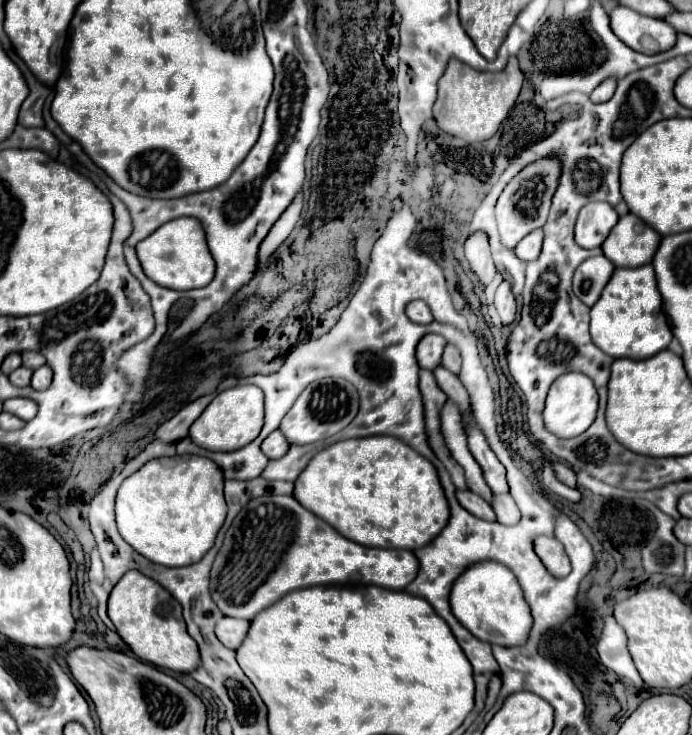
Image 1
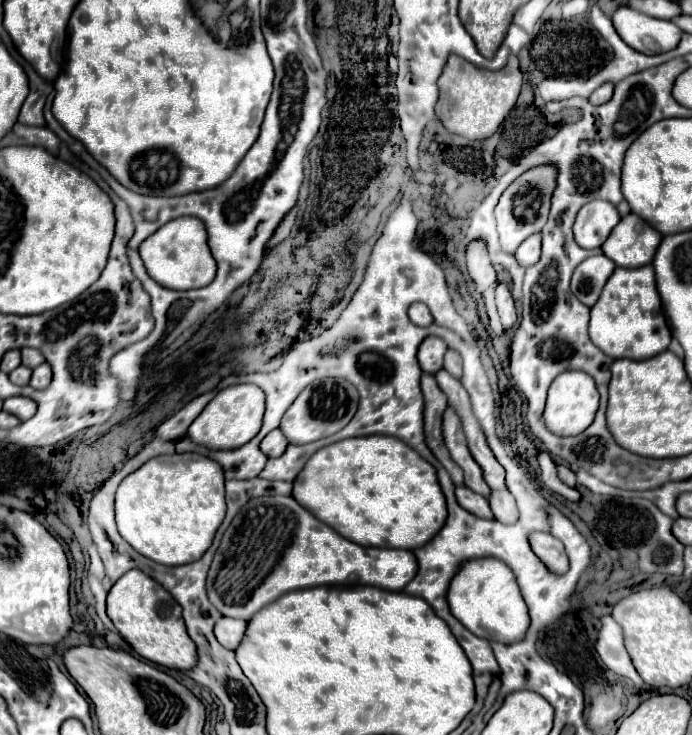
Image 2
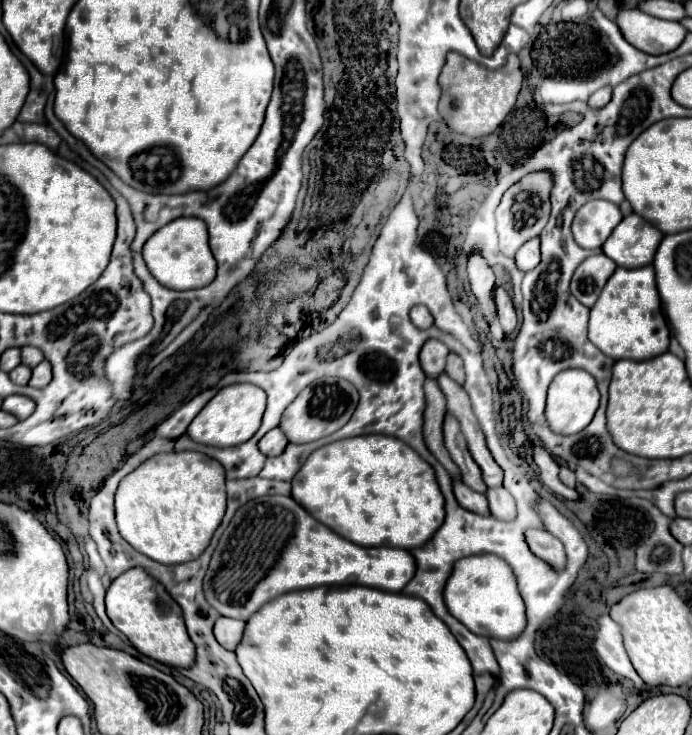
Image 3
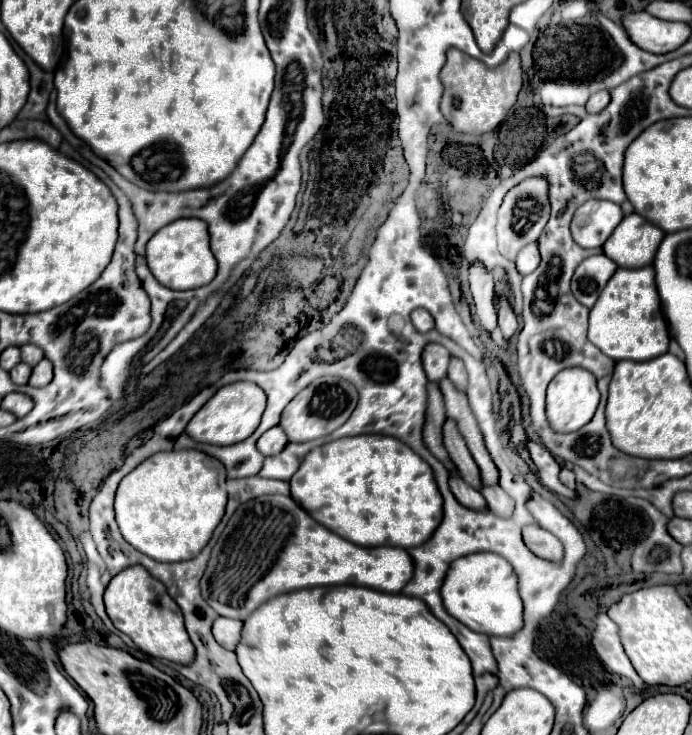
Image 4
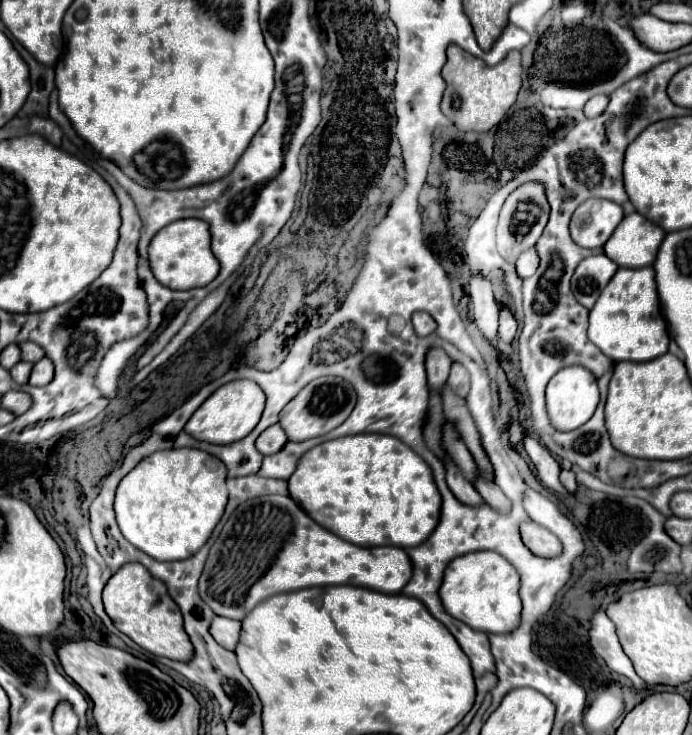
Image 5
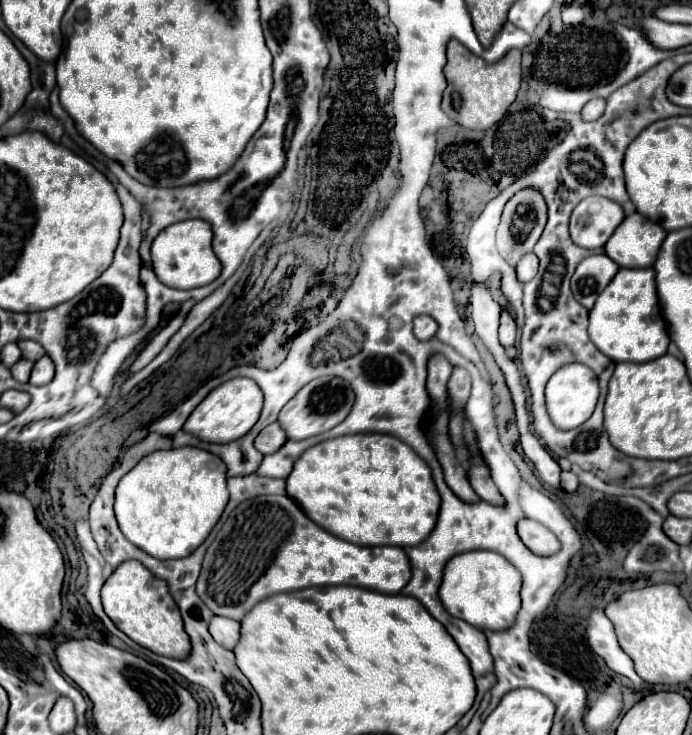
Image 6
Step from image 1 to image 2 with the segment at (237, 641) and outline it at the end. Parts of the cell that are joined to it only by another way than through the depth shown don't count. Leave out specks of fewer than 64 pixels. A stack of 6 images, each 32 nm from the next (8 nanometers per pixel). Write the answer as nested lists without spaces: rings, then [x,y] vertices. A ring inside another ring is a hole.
[[[220,618],[214,626],[214,634],[218,638],[218,642],[228,648],[228,650],[236,650],[246,634],[248,622],[244,620],[236,620],[236,618]]]

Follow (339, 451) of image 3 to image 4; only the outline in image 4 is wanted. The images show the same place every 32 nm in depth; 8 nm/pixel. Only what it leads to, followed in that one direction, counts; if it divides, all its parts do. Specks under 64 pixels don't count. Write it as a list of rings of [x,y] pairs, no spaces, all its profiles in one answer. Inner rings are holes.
[[[384,434],[340,438],[314,448],[292,476],[292,498],[320,524],[358,546],[414,548],[424,544],[442,522],[442,494],[432,468],[402,440]]]

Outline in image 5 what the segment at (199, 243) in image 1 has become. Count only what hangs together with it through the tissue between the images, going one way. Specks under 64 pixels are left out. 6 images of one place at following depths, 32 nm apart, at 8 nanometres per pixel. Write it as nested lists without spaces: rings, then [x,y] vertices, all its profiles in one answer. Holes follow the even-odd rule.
[[[186,218],[164,226],[148,246],[148,260],[156,280],[172,290],[192,290],[210,284],[218,276],[218,260],[210,250],[208,224],[198,218]]]

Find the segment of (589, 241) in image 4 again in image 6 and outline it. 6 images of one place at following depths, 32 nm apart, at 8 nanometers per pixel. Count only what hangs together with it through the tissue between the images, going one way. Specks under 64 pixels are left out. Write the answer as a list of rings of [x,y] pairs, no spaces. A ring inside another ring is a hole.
[[[602,196],[584,198],[572,212],[570,236],[582,248],[602,248],[622,220],[624,212],[620,204]]]

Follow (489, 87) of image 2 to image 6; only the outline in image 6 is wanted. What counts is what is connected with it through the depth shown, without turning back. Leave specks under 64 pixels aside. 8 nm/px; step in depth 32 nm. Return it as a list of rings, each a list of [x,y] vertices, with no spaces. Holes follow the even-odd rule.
[[[454,40],[448,44],[448,62],[444,66],[448,88],[444,90],[442,110],[466,130],[488,130],[504,118],[510,104],[516,100],[520,90],[520,72],[520,50],[510,50],[500,62],[486,64]]]

